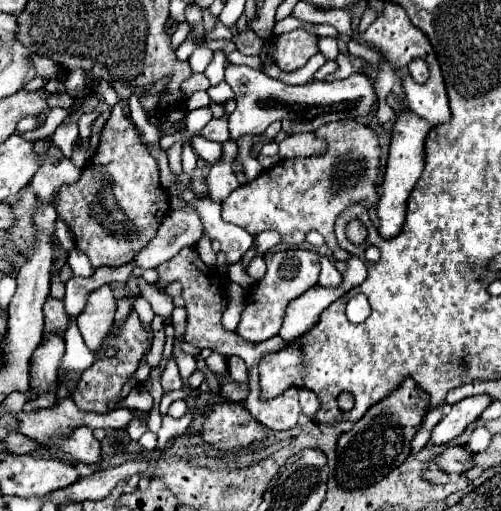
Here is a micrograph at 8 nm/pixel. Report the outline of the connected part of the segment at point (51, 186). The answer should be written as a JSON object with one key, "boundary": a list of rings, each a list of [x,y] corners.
{"boundary":[[[37,140],[37,156],[39,156],[39,170],[31,180],[31,186],[35,190],[37,196],[41,196],[43,200],[47,200],[51,204],[53,200],[53,192],[57,192],[57,188],[61,184],[73,184],[73,180],[77,180],[77,176],[81,174],[81,168],[74,163],[61,156],[61,160],[53,162],[53,158],[49,158],[47,153],[47,142],[45,140]]]}

